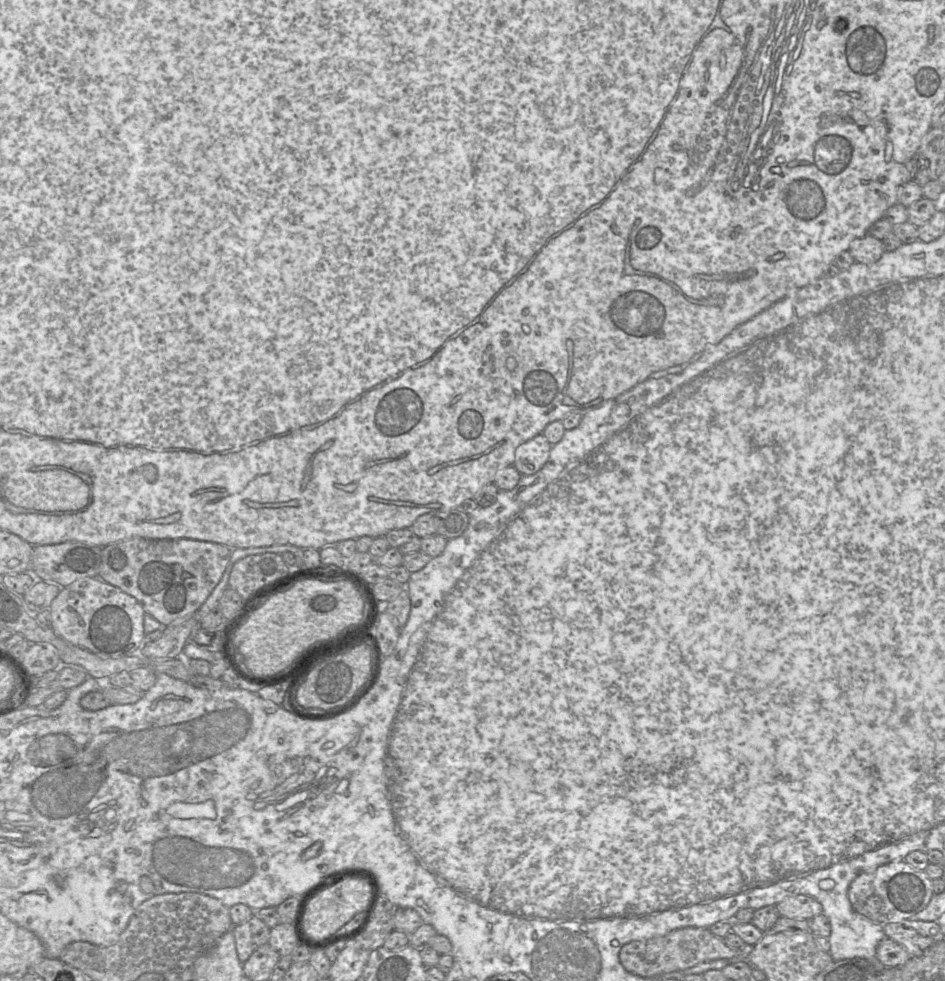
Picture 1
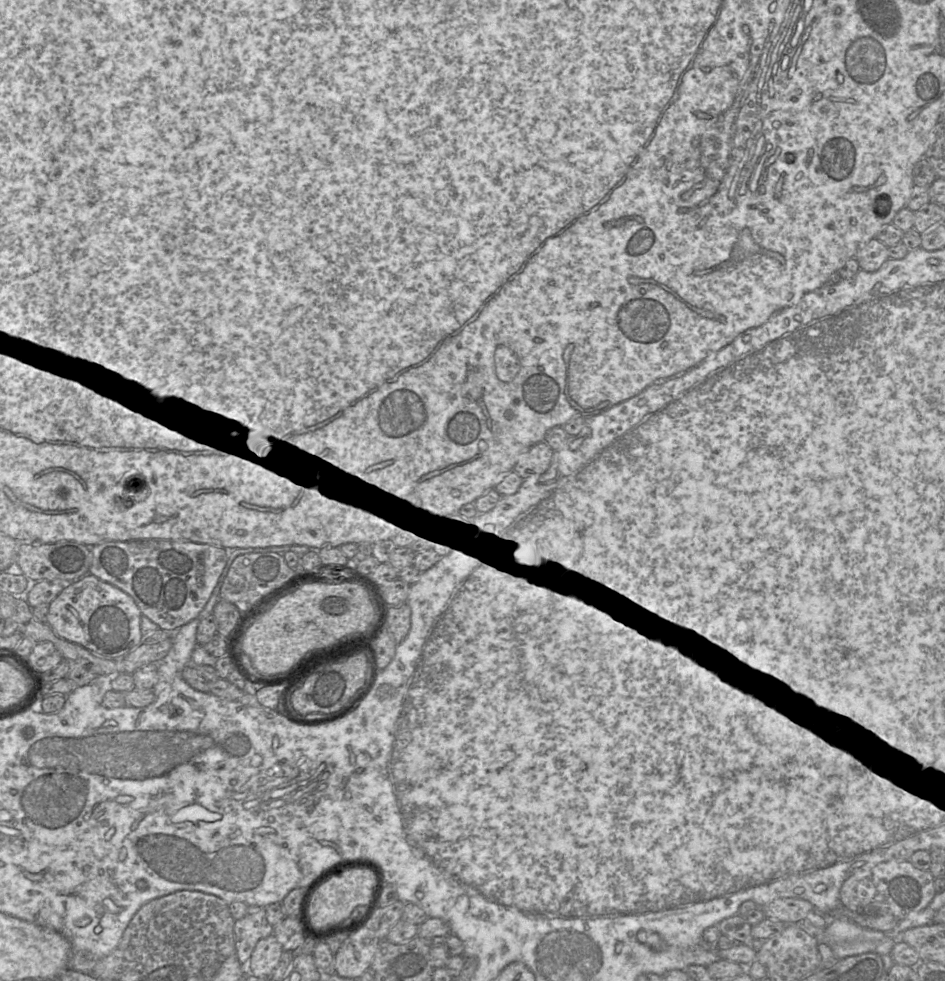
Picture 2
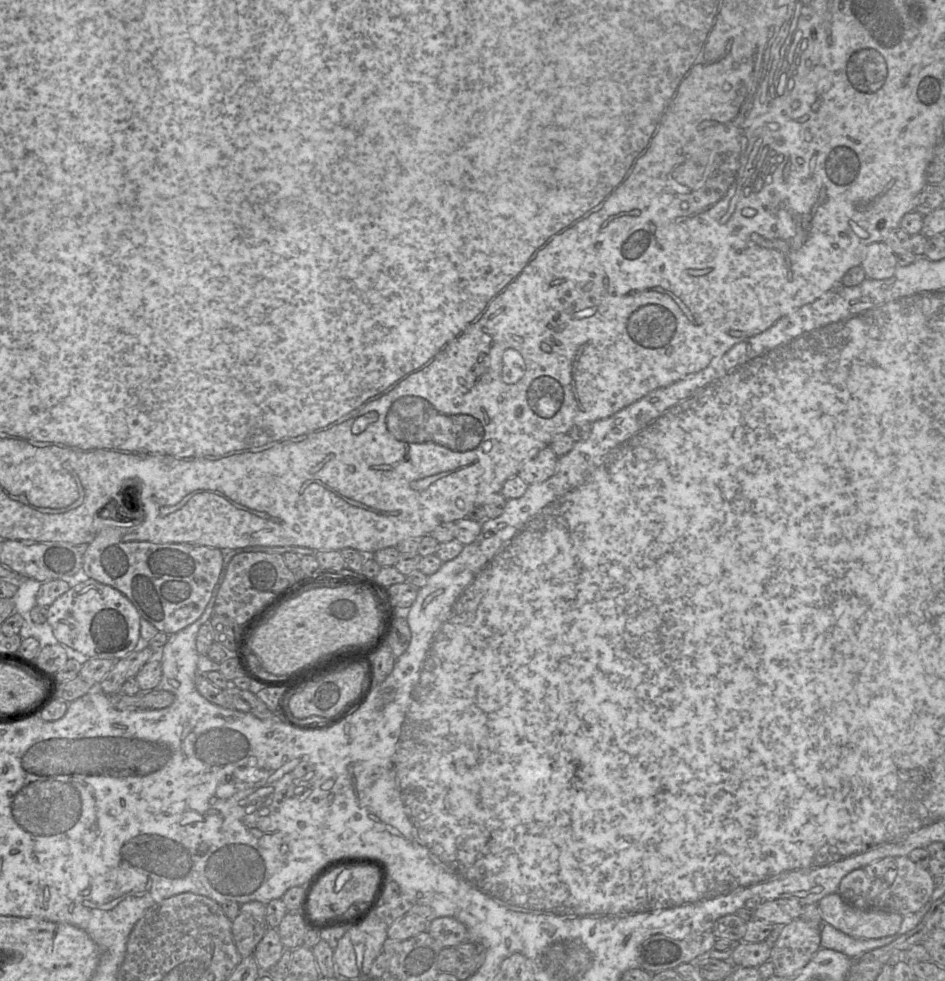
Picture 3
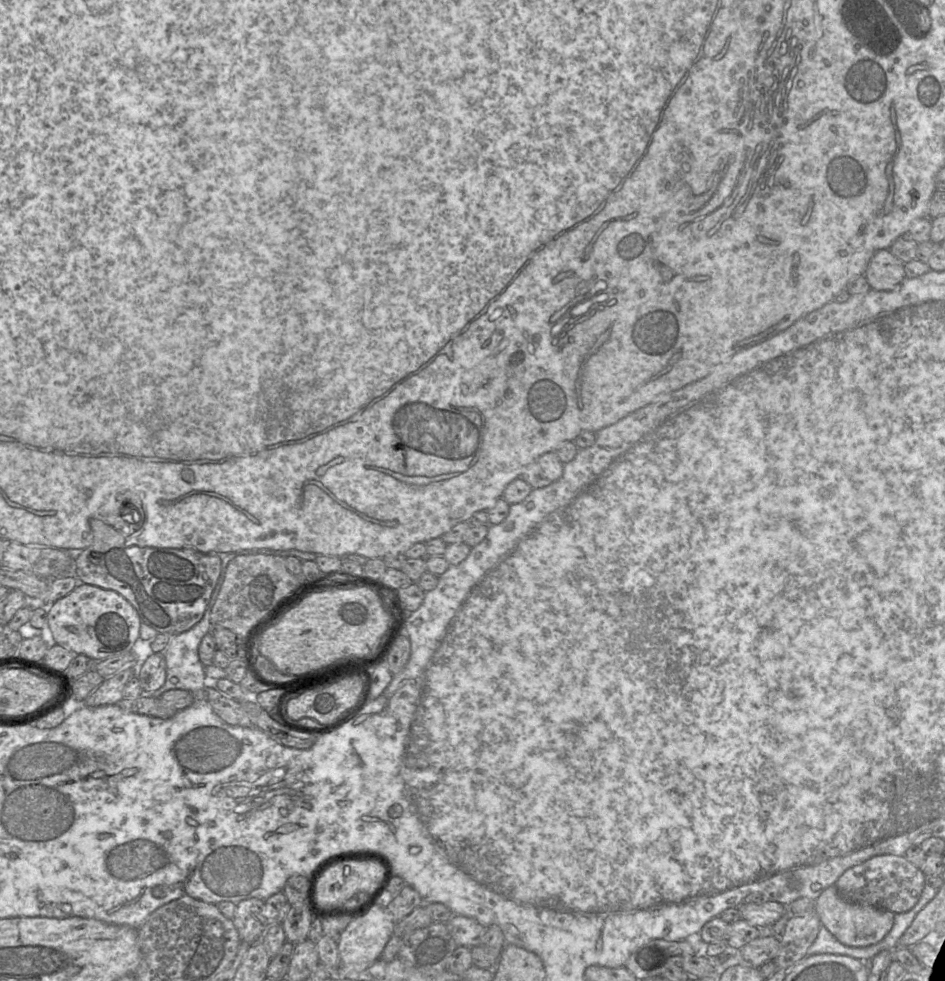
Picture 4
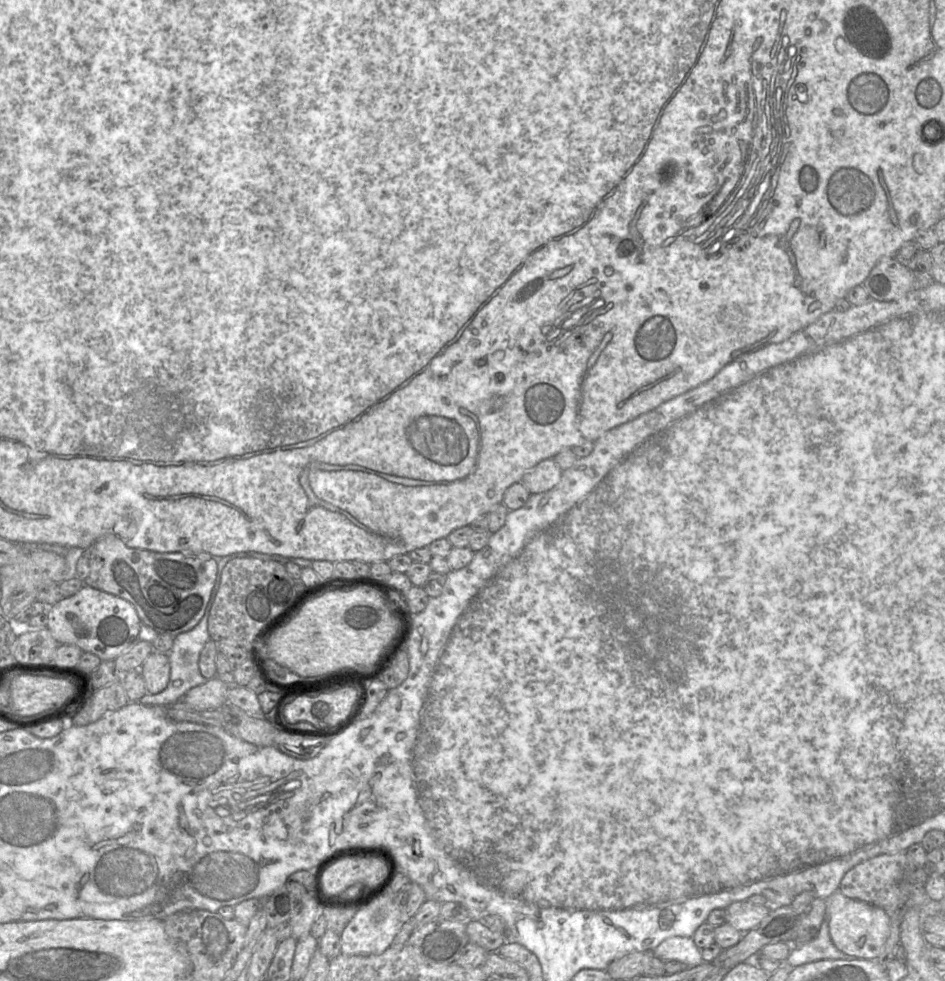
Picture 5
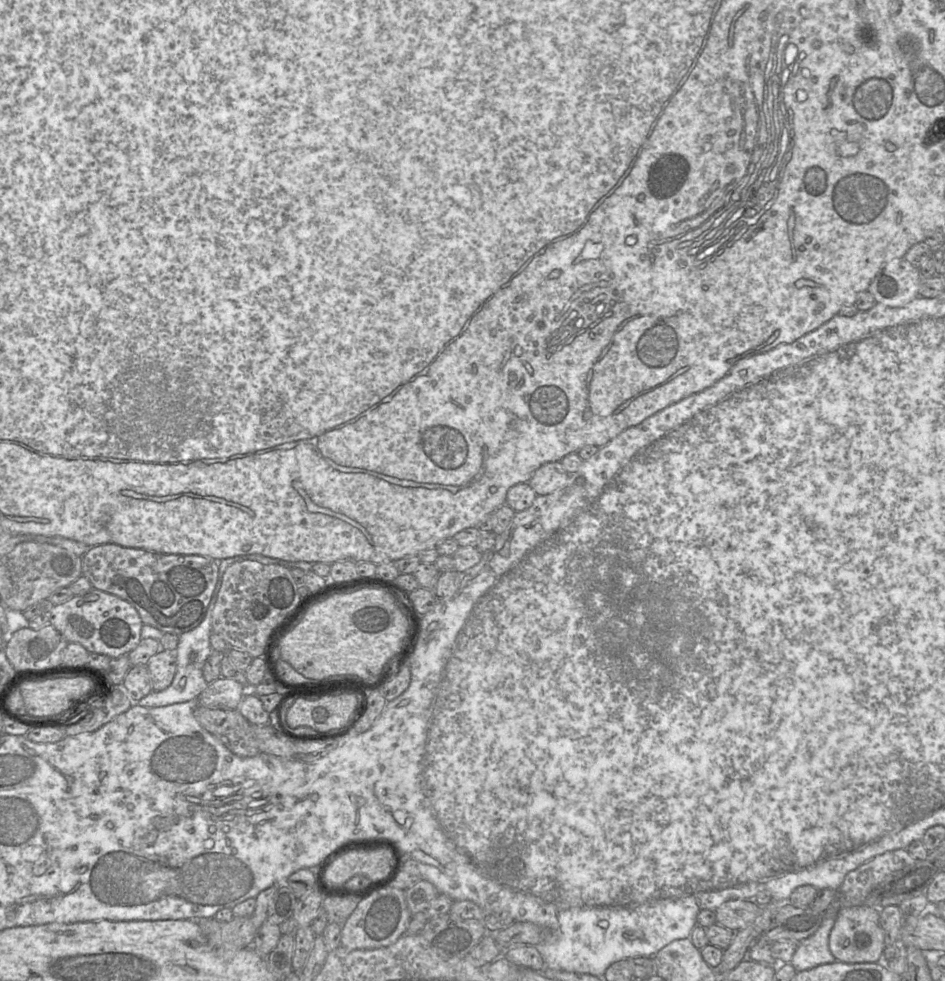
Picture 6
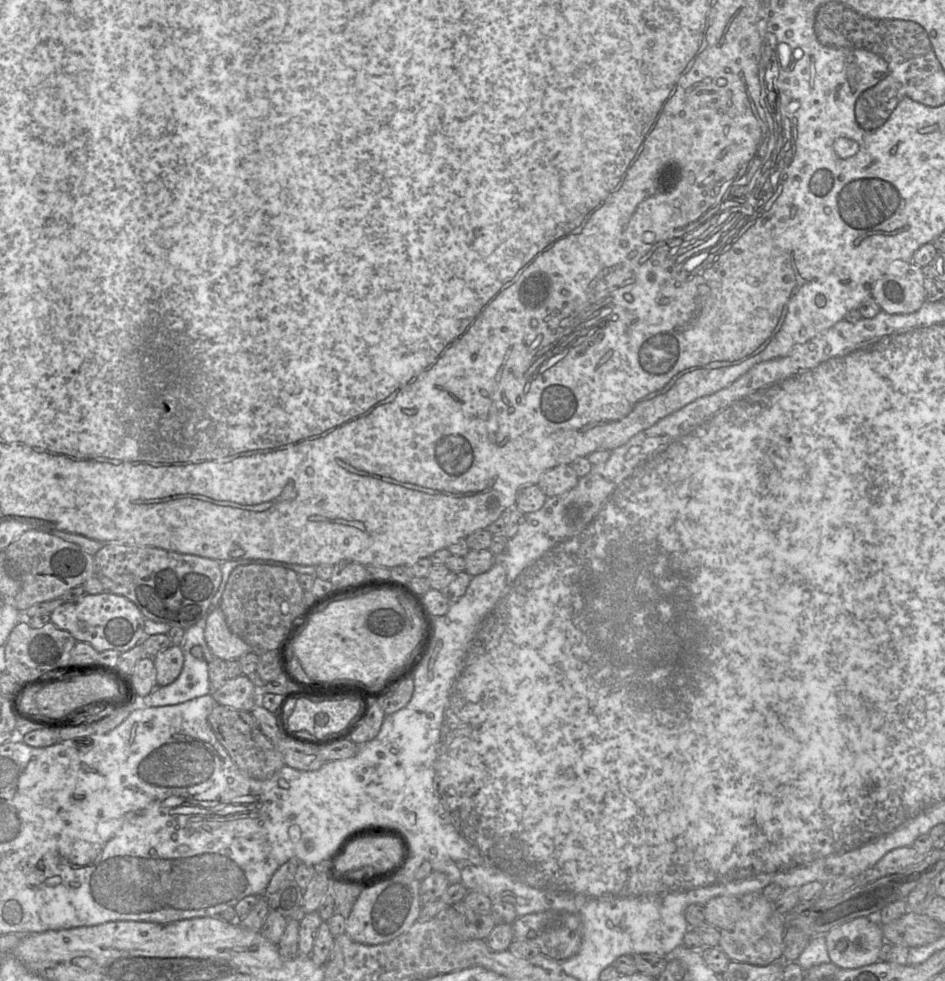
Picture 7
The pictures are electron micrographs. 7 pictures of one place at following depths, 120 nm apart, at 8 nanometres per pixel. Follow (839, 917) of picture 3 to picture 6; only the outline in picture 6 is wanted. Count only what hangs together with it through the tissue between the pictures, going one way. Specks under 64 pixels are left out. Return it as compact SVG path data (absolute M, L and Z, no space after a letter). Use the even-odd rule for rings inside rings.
M853 906L839 911L829 935L829 949L837 961L843 963L882 961L885 941L879 910L867 906Z

